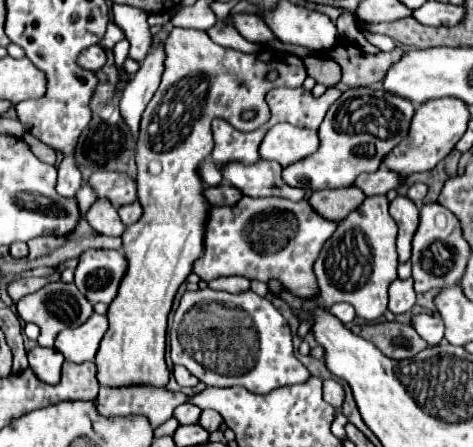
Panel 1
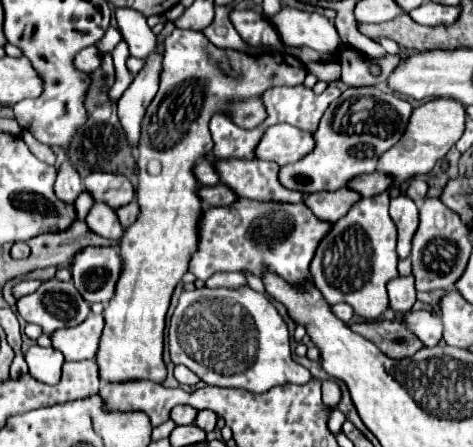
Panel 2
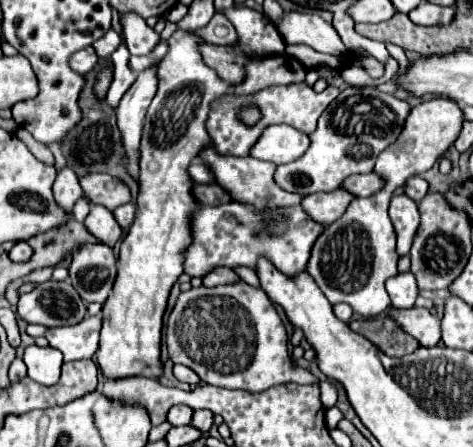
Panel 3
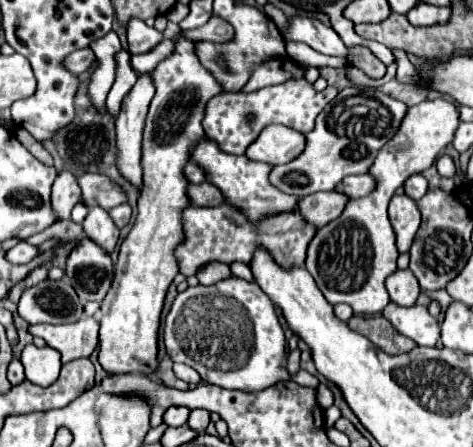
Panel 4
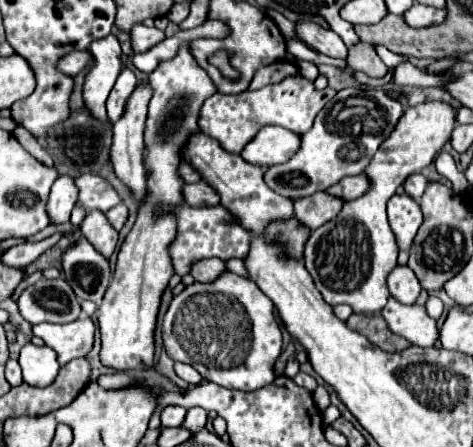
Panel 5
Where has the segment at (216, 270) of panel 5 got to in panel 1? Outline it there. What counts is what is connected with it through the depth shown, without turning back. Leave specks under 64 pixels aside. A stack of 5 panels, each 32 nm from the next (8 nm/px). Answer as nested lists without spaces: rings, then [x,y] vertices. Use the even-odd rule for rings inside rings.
[[[220,276],[220,280],[210,280],[208,286],[214,290],[226,290],[226,292],[250,290],[250,282],[244,280],[244,276]]]

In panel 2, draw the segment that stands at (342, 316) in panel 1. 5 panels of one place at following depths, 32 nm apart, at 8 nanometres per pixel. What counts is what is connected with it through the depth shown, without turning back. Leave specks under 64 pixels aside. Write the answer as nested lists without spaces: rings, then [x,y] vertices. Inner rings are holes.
[[[336,304],[336,306],[332,306],[332,312],[346,324],[350,324],[354,318],[354,310],[348,304]]]

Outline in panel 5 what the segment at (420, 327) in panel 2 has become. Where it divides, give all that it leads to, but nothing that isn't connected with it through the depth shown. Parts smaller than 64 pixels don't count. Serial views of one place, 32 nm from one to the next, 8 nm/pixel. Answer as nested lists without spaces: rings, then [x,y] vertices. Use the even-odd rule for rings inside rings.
[[[388,298],[382,316],[394,334],[404,336],[414,346],[434,346],[438,340],[436,320],[432,320],[420,304],[408,306]]]

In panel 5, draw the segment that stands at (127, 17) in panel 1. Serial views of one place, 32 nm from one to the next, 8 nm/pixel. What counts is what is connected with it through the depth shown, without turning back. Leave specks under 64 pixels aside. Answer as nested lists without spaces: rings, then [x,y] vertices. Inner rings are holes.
[[[136,24],[132,28],[132,34],[130,34],[134,52],[146,52],[152,46],[156,46],[158,42],[162,42],[164,38],[166,38],[166,34],[162,30],[158,30],[158,28],[146,28],[142,24]]]

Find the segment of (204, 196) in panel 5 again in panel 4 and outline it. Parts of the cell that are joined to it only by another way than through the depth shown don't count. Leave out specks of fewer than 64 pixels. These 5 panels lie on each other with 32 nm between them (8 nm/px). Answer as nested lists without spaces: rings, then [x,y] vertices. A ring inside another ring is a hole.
[[[210,182],[188,184],[188,200],[192,206],[220,206],[224,202],[220,190]]]

